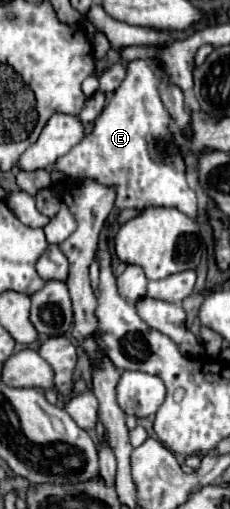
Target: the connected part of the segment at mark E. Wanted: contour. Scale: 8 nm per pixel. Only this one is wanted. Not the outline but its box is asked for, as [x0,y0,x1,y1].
[56,60,196,218]

